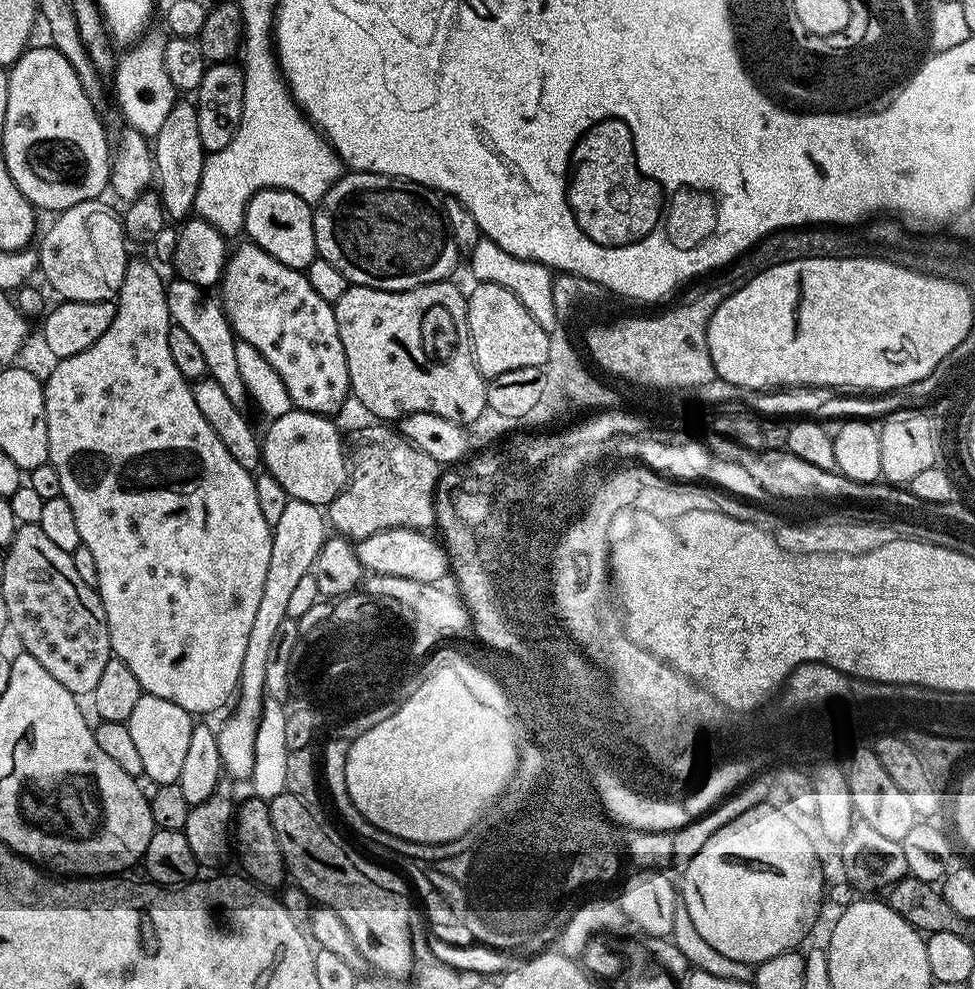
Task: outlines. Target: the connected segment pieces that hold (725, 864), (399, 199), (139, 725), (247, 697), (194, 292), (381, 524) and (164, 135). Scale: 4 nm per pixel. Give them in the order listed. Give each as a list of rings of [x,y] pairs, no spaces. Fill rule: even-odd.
[[[772,802],[754,806],[753,809],[747,810],[734,821],[729,822],[716,834],[711,834],[706,839],[706,844],[698,850],[697,854],[692,857],[688,867],[683,871],[684,888],[682,884],[682,903],[689,911],[691,921],[694,922],[698,934],[706,940],[719,953],[738,962],[757,965],[762,963],[766,958],[774,958],[774,954],[791,952],[801,947],[800,943],[808,936],[808,931],[816,924],[816,919],[820,916],[820,907],[824,904],[824,868],[820,865],[820,856],[816,853],[816,848],[812,845],[812,840],[783,812],[780,808],[775,808]]]
[[[349,171],[341,175],[336,185],[315,205],[312,221],[319,259],[342,270],[352,286],[361,284],[387,292],[405,292],[423,284],[448,280],[456,268],[456,259],[462,256],[454,246],[441,197],[431,188],[423,188],[412,180],[373,172]]]
[[[141,694],[126,723],[130,738],[134,738],[134,747],[142,758],[144,776],[152,779],[156,786],[177,783],[190,747],[193,713],[182,710],[182,706],[174,706],[174,702],[166,702],[166,698]]]
[[[289,499],[282,519],[272,528],[272,549],[270,566],[266,570],[266,582],[262,582],[262,599],[258,601],[258,611],[254,623],[250,625],[250,638],[246,638],[246,654],[242,658],[242,674],[238,695],[231,705],[232,713],[228,721],[216,732],[220,766],[228,772],[233,781],[247,781],[254,770],[254,738],[258,734],[258,722],[264,709],[266,693],[266,662],[270,658],[270,645],[278,626],[288,619],[286,605],[301,578],[306,578],[312,570],[312,563],[318,558],[326,539],[326,516],[317,505],[301,500]]]
[[[174,278],[167,283],[167,308],[171,315],[173,325],[186,331],[197,347],[201,349],[205,357],[209,377],[218,382],[218,386],[226,393],[226,398],[234,406],[242,409],[247,407],[249,401],[248,391],[242,376],[239,373],[238,361],[235,358],[237,339],[225,317],[223,307],[201,288],[194,286],[192,282]]]
[[[399,431],[376,432],[372,440],[376,440],[372,448],[358,452],[360,469],[351,469],[346,487],[327,505],[326,516],[331,527],[333,524],[339,535],[353,541],[364,540],[384,528],[431,529],[436,523],[436,483],[440,480],[442,465],[408,443]],[[380,444],[384,444],[384,448],[380,448]],[[388,444],[396,448],[392,460],[380,460],[380,456],[388,456]],[[368,452],[376,452],[376,460],[372,460]]]
[[[178,100],[171,108],[165,123],[152,138],[153,160],[156,168],[156,190],[165,215],[174,222],[186,220],[194,209],[206,153],[199,137],[197,110],[191,102]]]

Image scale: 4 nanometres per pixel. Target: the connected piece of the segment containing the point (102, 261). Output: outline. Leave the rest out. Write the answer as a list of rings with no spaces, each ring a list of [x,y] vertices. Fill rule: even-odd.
[[[103,199],[80,202],[59,213],[53,220],[37,249],[37,267],[44,273],[50,289],[60,298],[70,301],[113,301],[120,293],[122,278],[130,259],[126,254],[128,239],[124,232],[123,221]]]

